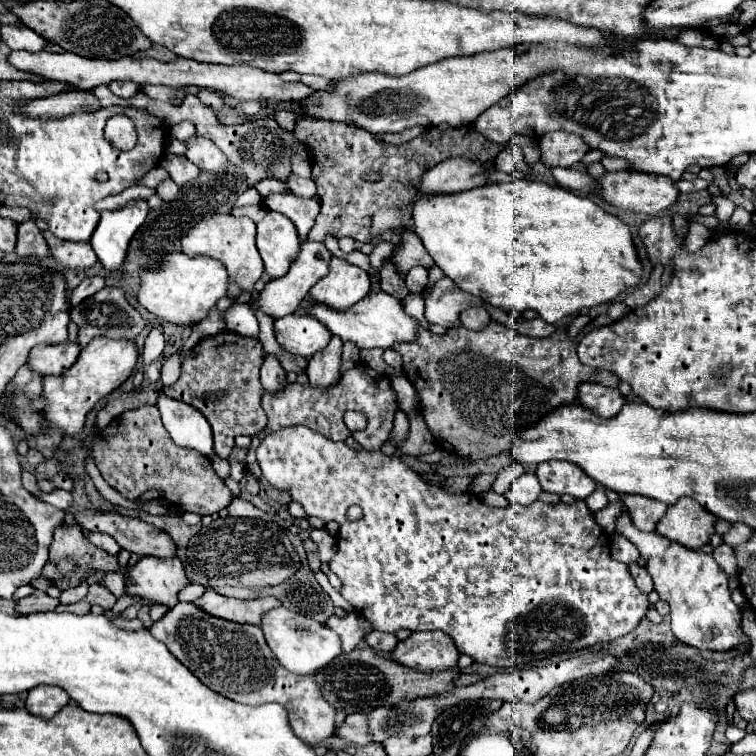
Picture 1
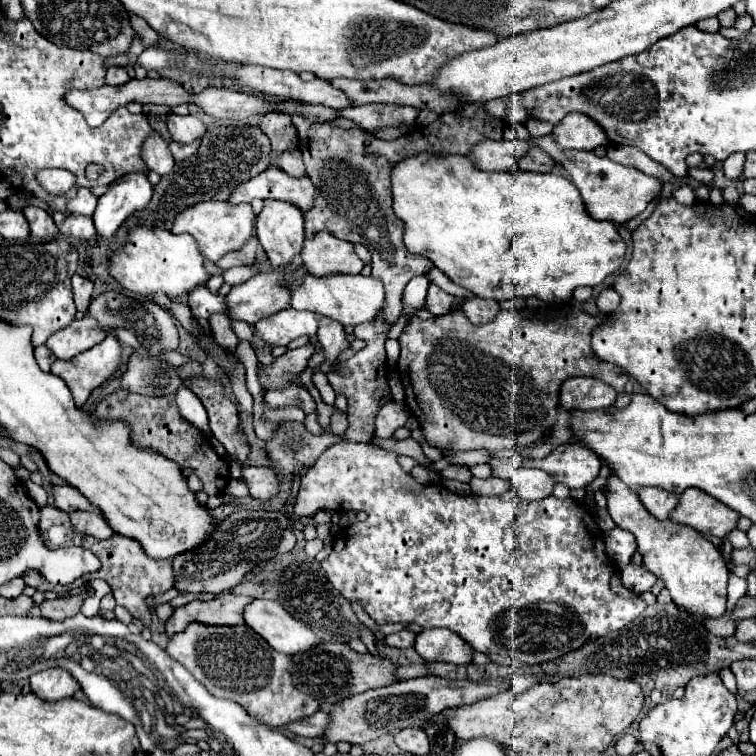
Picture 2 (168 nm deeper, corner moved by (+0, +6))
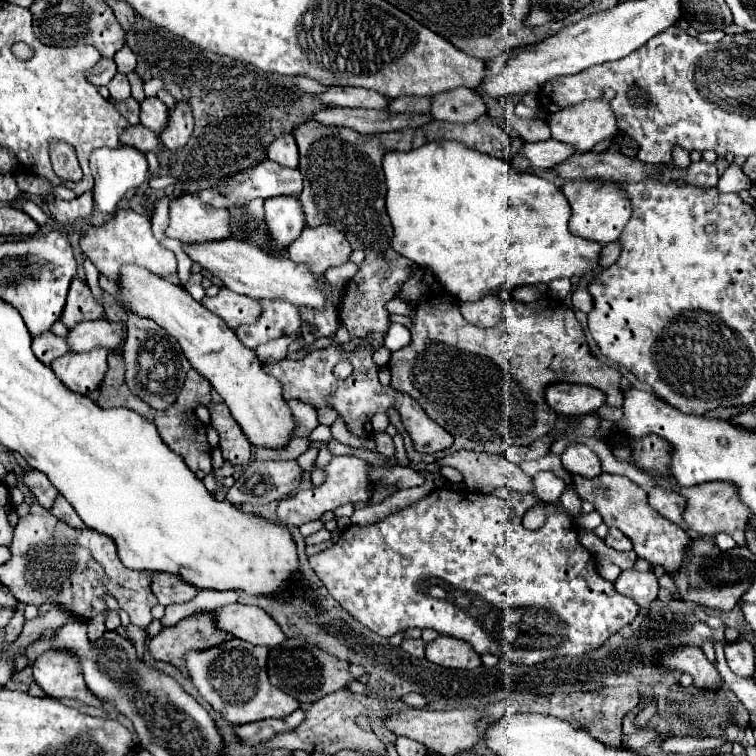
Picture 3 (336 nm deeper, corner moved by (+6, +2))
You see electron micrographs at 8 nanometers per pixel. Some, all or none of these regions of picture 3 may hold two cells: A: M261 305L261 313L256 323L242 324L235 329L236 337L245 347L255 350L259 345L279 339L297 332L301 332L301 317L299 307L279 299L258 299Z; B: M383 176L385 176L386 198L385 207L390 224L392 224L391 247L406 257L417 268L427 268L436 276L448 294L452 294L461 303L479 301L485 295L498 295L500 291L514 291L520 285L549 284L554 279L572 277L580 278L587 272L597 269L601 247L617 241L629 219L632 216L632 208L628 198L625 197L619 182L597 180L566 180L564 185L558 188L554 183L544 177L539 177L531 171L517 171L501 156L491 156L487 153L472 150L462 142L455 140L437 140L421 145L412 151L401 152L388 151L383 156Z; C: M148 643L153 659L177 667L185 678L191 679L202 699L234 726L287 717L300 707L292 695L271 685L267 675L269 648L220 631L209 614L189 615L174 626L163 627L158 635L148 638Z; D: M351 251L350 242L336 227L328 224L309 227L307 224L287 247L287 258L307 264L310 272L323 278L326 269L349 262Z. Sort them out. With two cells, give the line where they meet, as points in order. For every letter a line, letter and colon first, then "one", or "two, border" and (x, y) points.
A: one
B: two, border (560, 188), (570, 208), (568, 229), (573, 234), (595, 241), (601, 246)
C: two, border (232, 638), (203, 650), (189, 651), (184, 656), (184, 667), (189, 677)
D: one

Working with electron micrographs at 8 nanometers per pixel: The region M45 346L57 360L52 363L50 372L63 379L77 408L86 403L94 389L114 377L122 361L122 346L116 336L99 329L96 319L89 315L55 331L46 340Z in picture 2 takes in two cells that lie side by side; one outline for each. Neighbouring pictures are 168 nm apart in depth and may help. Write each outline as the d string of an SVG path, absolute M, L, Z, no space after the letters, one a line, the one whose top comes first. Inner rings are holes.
M85 315L83 319L72 321L64 329L55 331L46 340L45 346L56 360L68 362L102 342L106 335L107 331L99 329L96 319Z
M107 332L102 342L84 351L84 353L79 353L71 361L54 361L51 365L50 372L63 379L74 399L74 404L77 408L81 408L94 389L114 377L121 365L120 361L122 361L121 343L111 332Z

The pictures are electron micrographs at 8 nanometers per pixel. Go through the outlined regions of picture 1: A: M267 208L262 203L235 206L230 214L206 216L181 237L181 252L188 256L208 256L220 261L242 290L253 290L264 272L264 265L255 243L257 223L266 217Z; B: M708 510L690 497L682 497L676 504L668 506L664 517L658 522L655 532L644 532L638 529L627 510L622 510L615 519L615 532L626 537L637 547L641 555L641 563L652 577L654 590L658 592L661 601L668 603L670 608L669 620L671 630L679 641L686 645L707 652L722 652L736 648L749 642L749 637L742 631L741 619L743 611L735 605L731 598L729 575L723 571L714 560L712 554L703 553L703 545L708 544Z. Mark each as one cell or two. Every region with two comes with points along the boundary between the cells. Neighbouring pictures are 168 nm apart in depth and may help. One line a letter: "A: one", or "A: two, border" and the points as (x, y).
A: two, border (230, 214), (237, 218), (239, 216), (247, 216), (256, 223)
B: two, border (655, 532), (668, 537), (677, 544), (680, 543), (700, 550)

